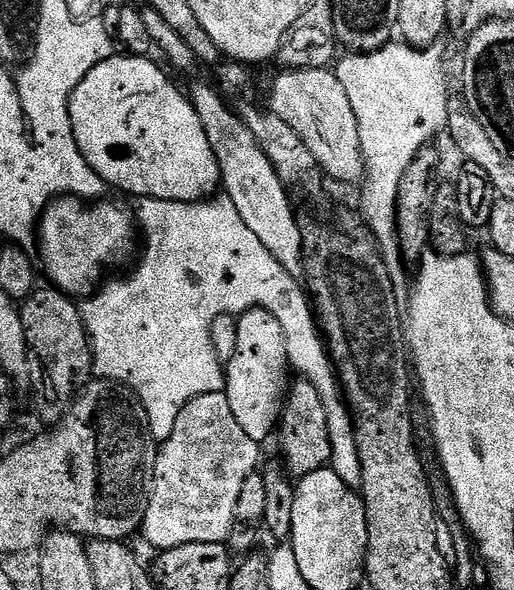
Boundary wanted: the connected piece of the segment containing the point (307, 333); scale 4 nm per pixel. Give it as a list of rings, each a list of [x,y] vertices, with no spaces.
[[[217,194],[198,204],[147,198],[141,199],[139,204],[140,209],[135,209],[134,216],[138,221],[142,247],[135,261],[136,269],[121,280],[105,279],[79,305],[80,317],[88,331],[88,339],[92,341],[93,373],[101,380],[116,380],[134,392],[148,415],[150,434],[157,442],[162,442],[170,438],[170,430],[174,430],[178,414],[182,414],[191,400],[202,394],[225,391],[226,368],[211,344],[214,318],[228,313],[239,314],[250,308],[266,310],[274,314],[278,322],[282,322],[291,371],[311,382],[314,390],[318,390],[322,406],[326,408],[326,426],[330,430],[332,451],[330,466],[338,478],[346,482],[346,486],[359,489],[362,462],[358,454],[356,426],[347,403],[342,399],[342,389],[334,365],[327,353],[325,341],[321,338],[314,310],[301,281],[289,274],[278,262],[278,258],[274,258],[274,254],[262,246],[262,241],[246,227],[234,202],[230,202],[226,195]]]

